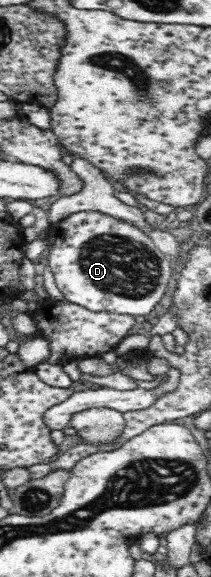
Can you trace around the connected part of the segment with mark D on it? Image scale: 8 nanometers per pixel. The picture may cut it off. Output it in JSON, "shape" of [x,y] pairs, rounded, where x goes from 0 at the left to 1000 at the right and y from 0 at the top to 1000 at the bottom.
{"shape":[[[365,366],[246,388],[227,458],[308,520],[427,536],[697,546],[782,510],[820,466],[725,416],[616,385],[474,366]]]}

